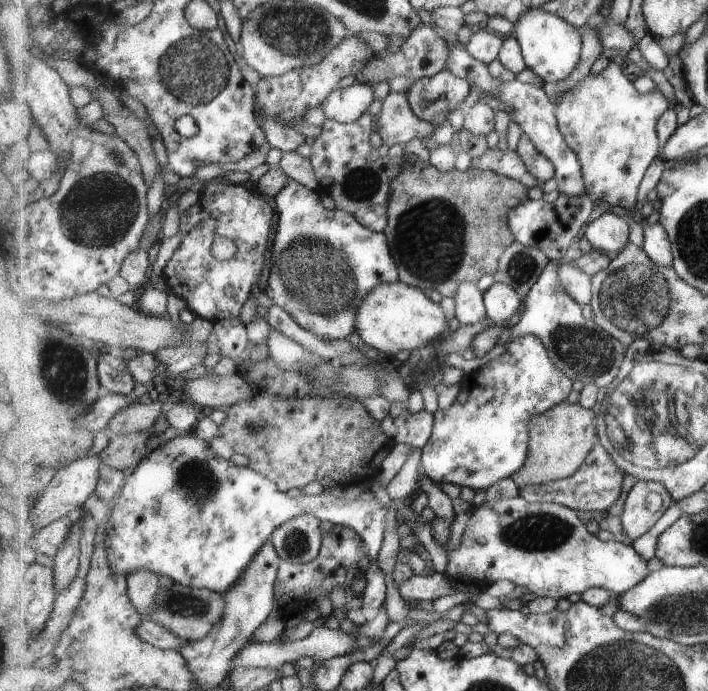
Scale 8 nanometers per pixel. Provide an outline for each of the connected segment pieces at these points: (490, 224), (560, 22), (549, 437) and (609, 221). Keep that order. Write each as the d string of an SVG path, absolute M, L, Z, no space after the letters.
M417 155L408 157L407 163L403 166L403 171L392 181L389 202L389 223L385 230L386 236L388 236L390 241L390 248L393 251L394 258L397 260L398 268L401 269L400 282L409 284L411 287L421 288L422 290L436 289L443 296L450 296L456 299L459 286L462 283L466 281L477 283L486 274L494 275L500 268L501 258L505 254L505 250L517 240L514 233L511 232L509 214L513 208L529 199L528 192L530 192L530 188L521 180L501 175L499 172L477 169L472 166L465 171L454 169L450 172L444 172L435 164L432 164L430 160L424 160L424 158L420 158Z
M543 8L529 10L519 20L514 36L521 41L527 65L545 83L557 83L571 79L577 68L581 66L585 50L582 30L561 16L545 11Z
M564 401L548 412L534 416L531 422L529 459L511 478L521 488L551 483L575 475L598 444L596 418L594 412L580 402L570 403L569 401Z
M604 213L589 224L585 236L593 248L616 256L631 243L630 229L632 224L629 218L614 213Z

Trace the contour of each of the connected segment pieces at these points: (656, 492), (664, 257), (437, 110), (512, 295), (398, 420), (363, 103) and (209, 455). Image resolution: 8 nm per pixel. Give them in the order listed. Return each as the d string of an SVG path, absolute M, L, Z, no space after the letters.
M638 481L627 496L621 524L633 541L648 534L668 512L675 500L666 486L654 481Z
M659 221L657 224L645 228L644 248L650 258L659 265L665 267L675 266L675 254L673 240L670 238L666 227Z
M446 69L439 75L416 80L406 94L420 118L439 126L446 122L450 112L458 110L468 100L472 85Z
M496 282L485 292L488 314L500 326L510 325L510 320L524 312L526 298L513 286Z
M425 410L415 415L405 412L398 417L388 414L382 421L386 432L389 432L394 440L423 449L433 438L436 415Z
M356 82L351 87L336 89L326 103L323 110L327 119L334 119L341 123L358 122L374 104L376 96L370 85Z
M191 431L186 434L180 433L174 439L169 439L154 449L136 470L130 472L120 496L111 508L110 520L102 532L103 537L106 538L111 561L119 573L124 573L129 577L129 574L134 571L146 569L160 576L168 576L173 581L182 583L183 586L209 588L225 596L238 584L238 581L243 579L246 569L253 563L257 554L261 553L263 546L271 540L277 528L290 519L310 513L334 525L338 523L350 525L362 533L368 546L366 552L369 567L365 573L366 586L362 599L364 612L371 621L377 616L386 597L384 573L378 565L378 558L384 548L384 538L386 538L386 515L388 514L386 510L391 506L396 510L404 506L417 509L412 502L420 498L418 494L421 492L423 491L419 486L417 494L401 501L387 496L368 498L366 494L364 498L359 498L356 502L348 502L334 497L332 490L324 494L302 492L299 496L290 497L290 494L282 491L273 480L256 472L255 469L248 466L240 467L237 461L223 459L222 456L214 454L204 439L201 439L195 431Z

